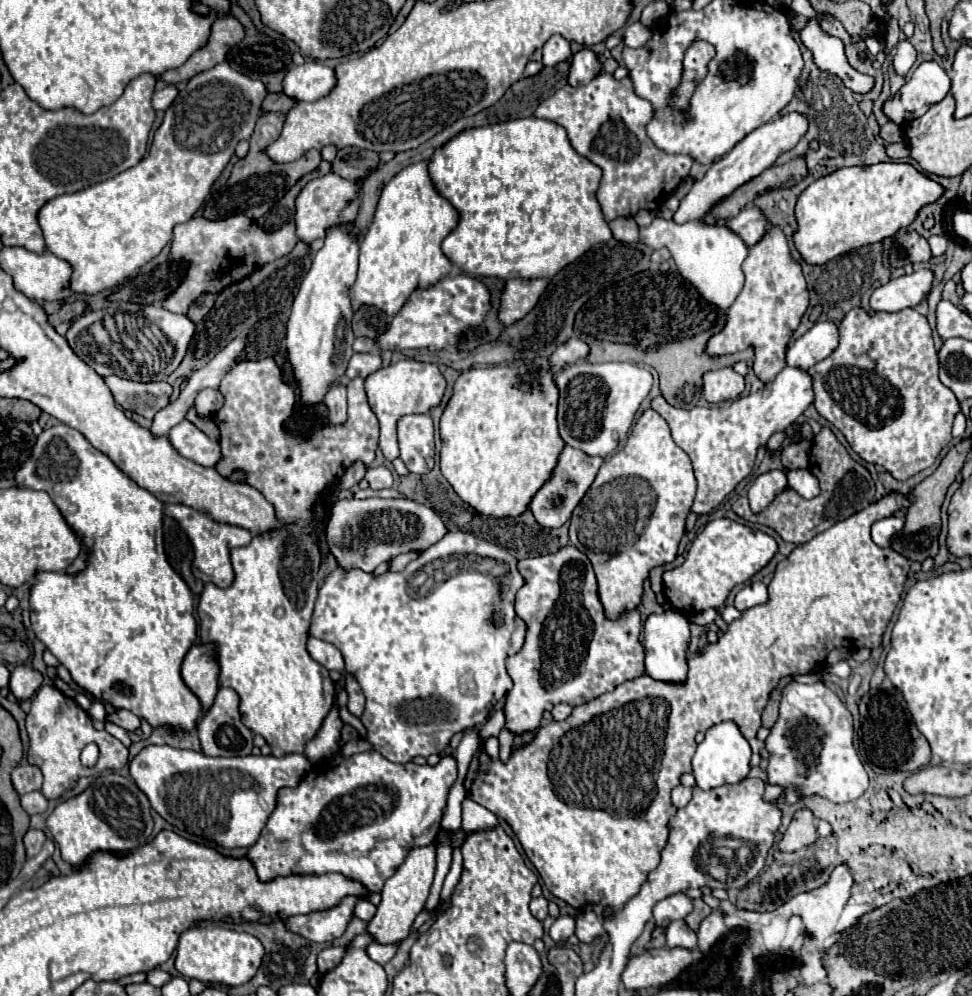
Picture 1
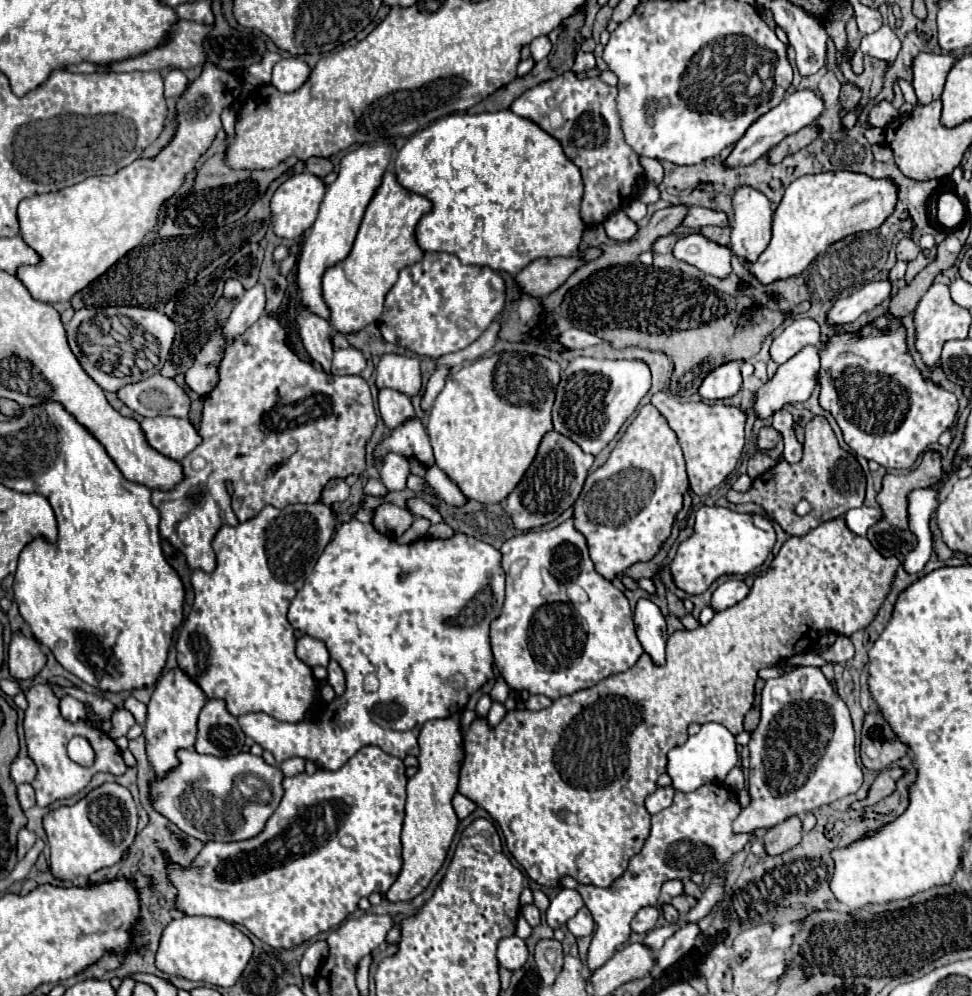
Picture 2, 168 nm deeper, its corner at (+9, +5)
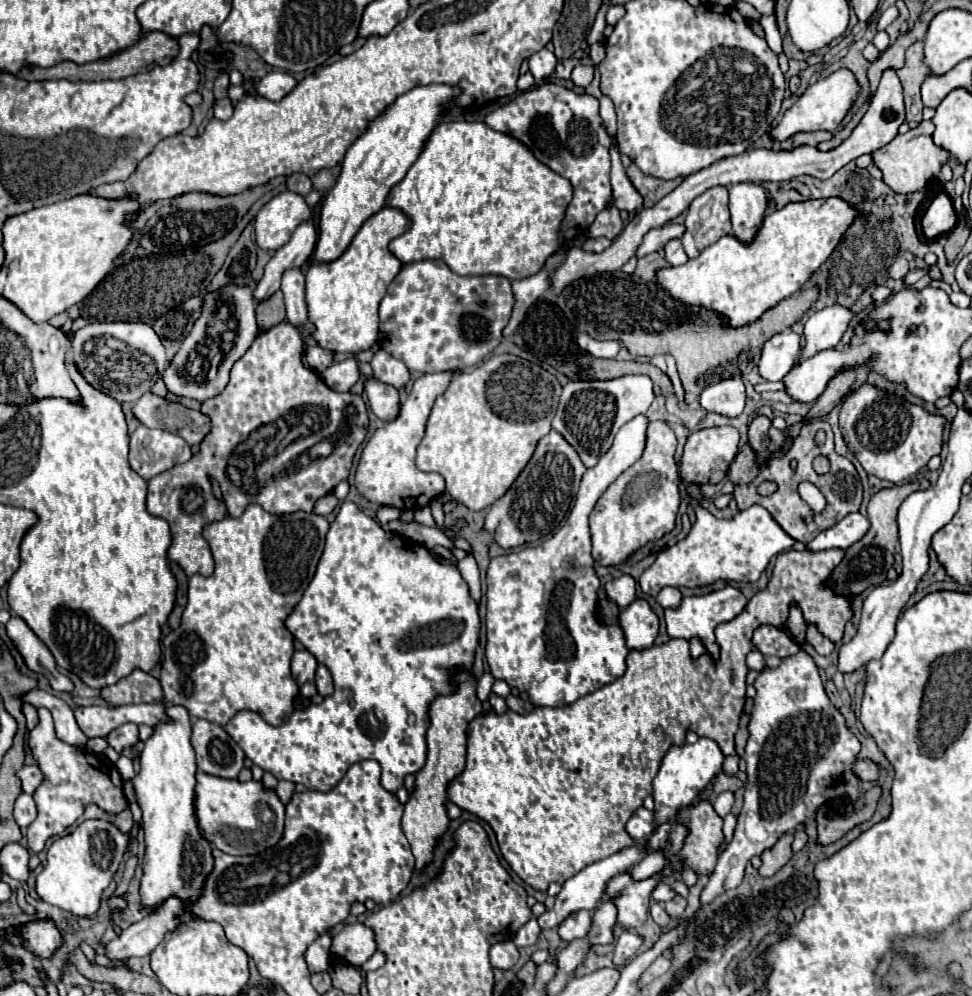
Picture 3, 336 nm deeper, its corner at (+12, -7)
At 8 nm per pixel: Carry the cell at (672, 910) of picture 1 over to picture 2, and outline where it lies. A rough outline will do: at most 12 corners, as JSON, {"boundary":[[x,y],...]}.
{"boundary":[[641,908],[631,920],[631,930],[647,934],[655,928],[657,908]]}

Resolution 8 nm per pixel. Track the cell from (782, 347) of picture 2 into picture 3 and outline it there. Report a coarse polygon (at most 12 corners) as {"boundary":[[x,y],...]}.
{"boundary":[[792,330],[772,336],[762,350],[760,376],[778,382],[800,354]]}

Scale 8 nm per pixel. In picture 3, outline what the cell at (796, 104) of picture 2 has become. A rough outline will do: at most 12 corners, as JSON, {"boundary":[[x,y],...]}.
{"boundary":[[838,70],[806,92],[770,128],[784,142],[796,132],[836,132],[858,84]]}

